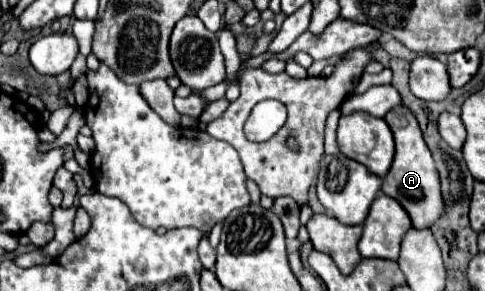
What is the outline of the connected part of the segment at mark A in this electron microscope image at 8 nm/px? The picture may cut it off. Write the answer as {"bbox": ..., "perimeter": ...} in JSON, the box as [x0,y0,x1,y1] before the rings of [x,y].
{"bbox":[381,105,443,229],"perimeter":[[[405,105],[395,107],[393,111],[387,111],[387,125],[393,131],[393,139],[397,143],[397,153],[393,157],[393,165],[391,165],[389,173],[383,177],[381,193],[393,197],[409,213],[413,227],[417,227],[417,229],[429,227],[429,225],[433,225],[433,221],[437,221],[443,215],[439,175],[435,169],[435,161],[431,157],[431,151],[423,141],[415,115]]]}

